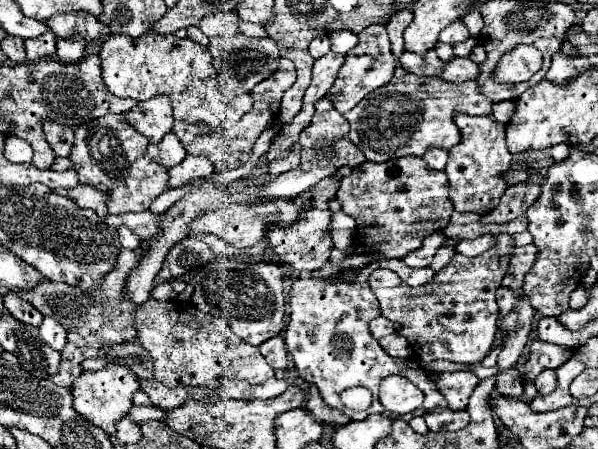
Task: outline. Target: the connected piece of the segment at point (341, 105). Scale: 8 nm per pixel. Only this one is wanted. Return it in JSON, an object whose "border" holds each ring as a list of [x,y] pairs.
{"border":[[[384,24],[368,26],[366,30],[362,30],[358,34],[358,38],[360,38],[360,44],[346,54],[346,62],[340,68],[338,78],[332,84],[332,90],[328,90],[328,94],[326,94],[326,98],[336,106],[336,110],[340,110],[340,114],[346,114],[366,94],[370,94],[378,86],[384,86],[386,82],[390,82],[394,76],[394,68],[396,68],[396,58],[390,52],[390,42],[388,42],[388,34],[386,34]]]}

